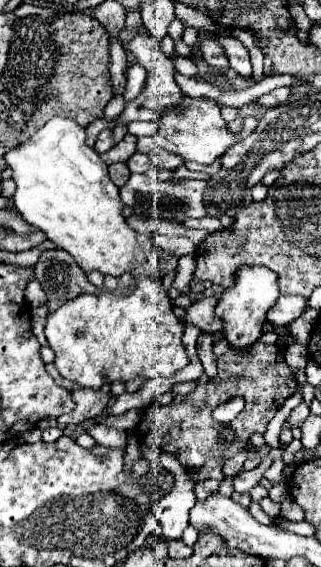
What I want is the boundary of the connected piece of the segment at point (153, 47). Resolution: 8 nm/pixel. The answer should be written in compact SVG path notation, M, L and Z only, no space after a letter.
M147 32L129 34L127 48L133 52L133 56L137 58L137 62L147 68L147 86L145 86L145 90L143 90L133 102L127 102L123 114L121 114L117 120L111 120L111 122L107 122L107 120L97 120L97 122L91 122L91 124L85 128L89 146L95 144L97 134L99 134L103 128L113 128L115 124L125 124L125 126L127 126L127 124L133 122L133 120L153 120L153 122L159 124L161 116L165 114L165 108L179 108L181 102L183 102L183 98L185 98L183 92L181 92L181 88L177 86L177 82L175 82L175 78L173 78L173 70L175 70L175 68L173 68L173 62L171 62L167 56L163 56L163 52L159 50L159 42L157 42L155 38L151 38Z

